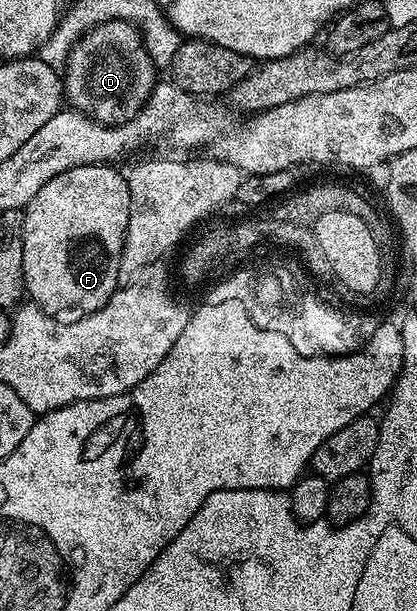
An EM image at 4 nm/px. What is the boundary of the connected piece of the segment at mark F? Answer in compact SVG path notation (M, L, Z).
M89 164L64 170L52 182L44 182L22 212L24 292L49 316L100 310L120 287L130 191L125 175L114 168Z

